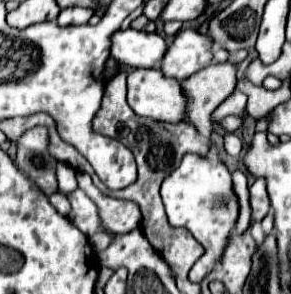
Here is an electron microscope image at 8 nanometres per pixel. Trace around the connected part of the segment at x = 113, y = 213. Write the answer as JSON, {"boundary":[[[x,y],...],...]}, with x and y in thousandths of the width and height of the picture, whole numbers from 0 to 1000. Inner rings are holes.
{"boundary":[[[265,588],[265,622],[271,622],[271,643],[285,643],[340,697],[340,718],[354,731],[354,759],[368,759],[368,772],[436,793],[436,786],[471,779],[485,765],[491,738],[485,738],[485,711],[464,684],[354,663],[320,629],[320,616],[299,588]]]}

